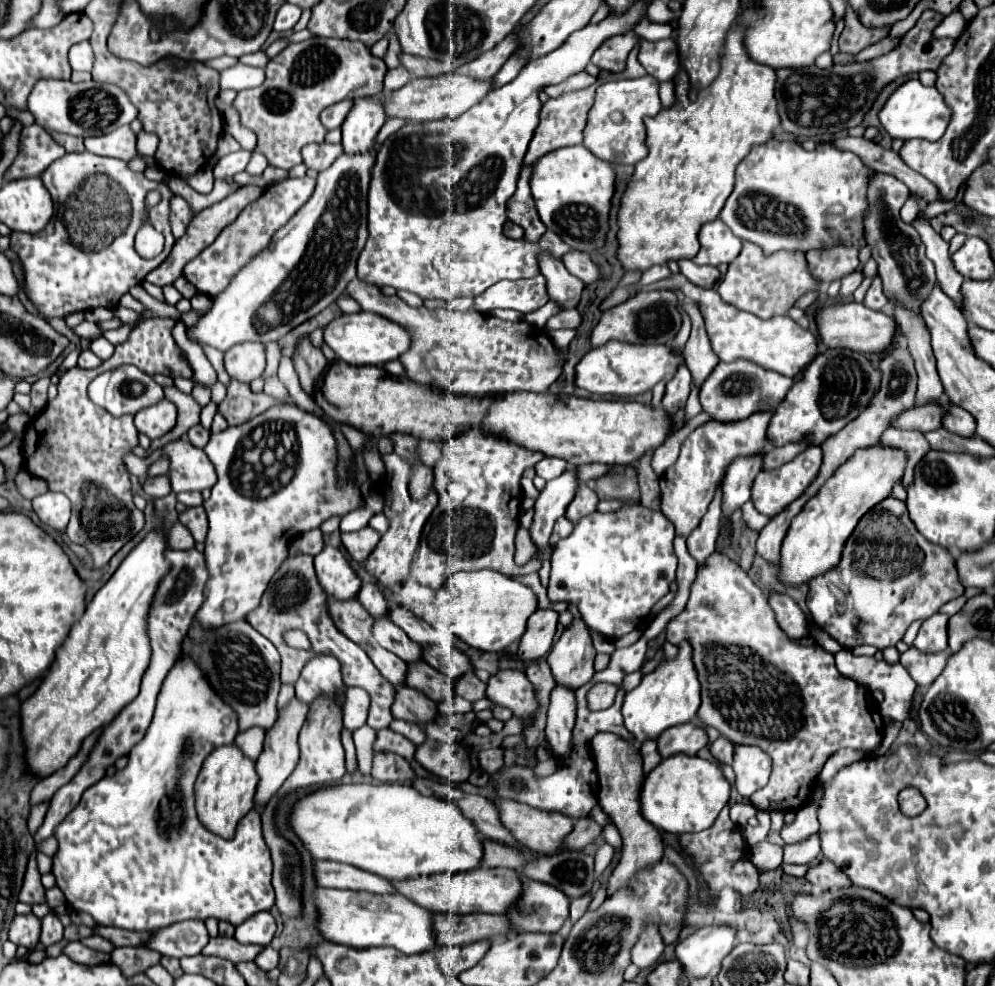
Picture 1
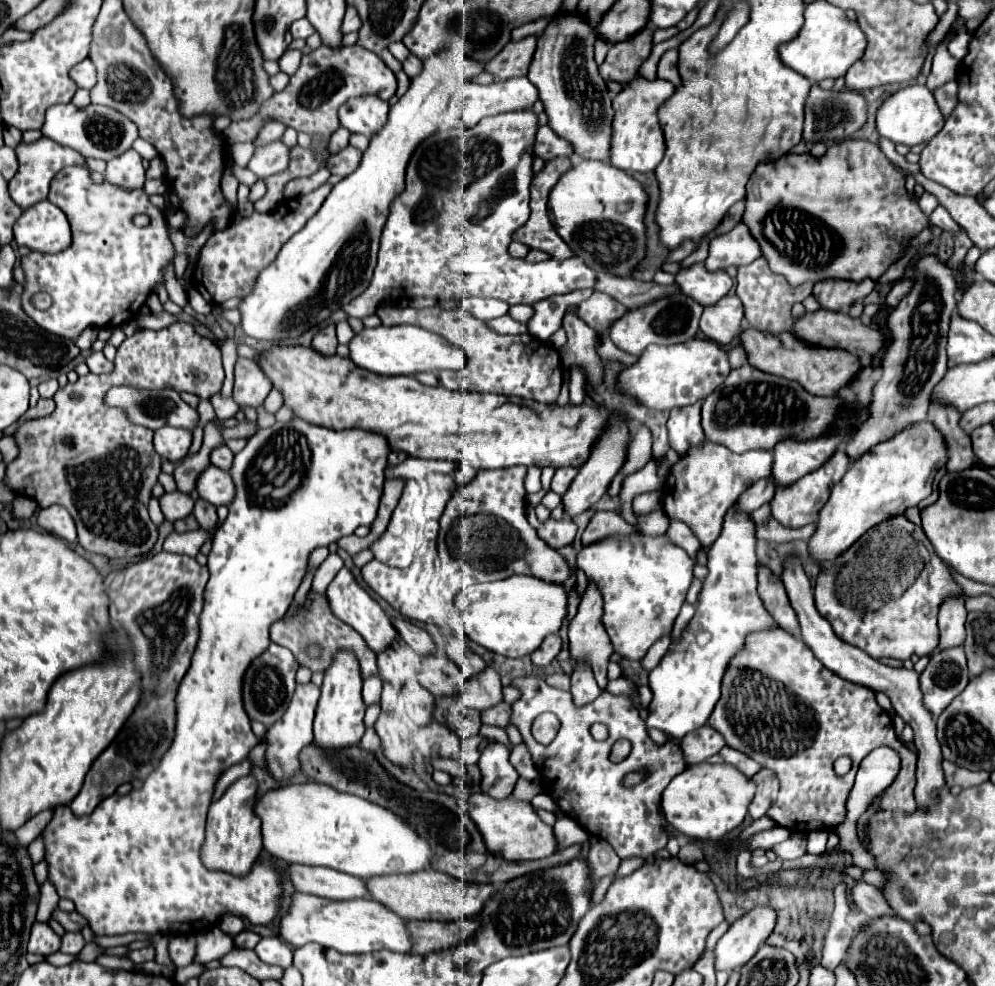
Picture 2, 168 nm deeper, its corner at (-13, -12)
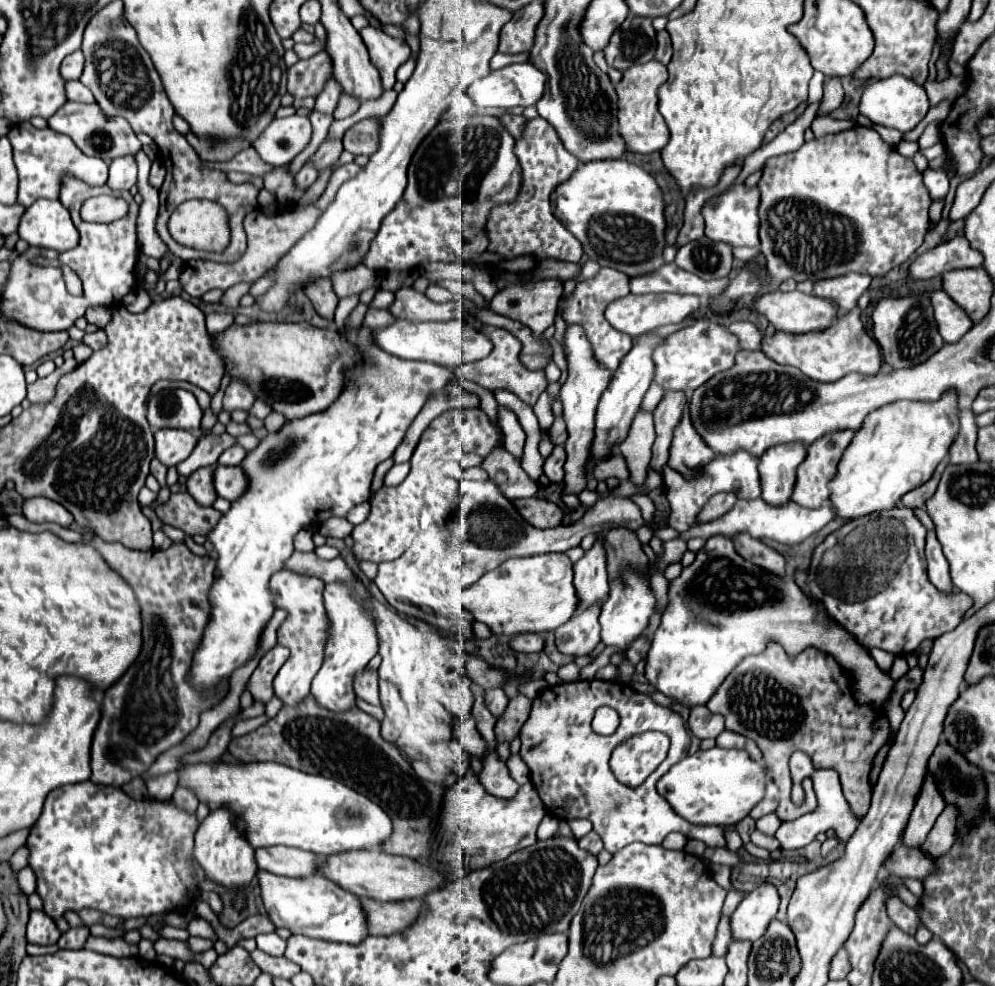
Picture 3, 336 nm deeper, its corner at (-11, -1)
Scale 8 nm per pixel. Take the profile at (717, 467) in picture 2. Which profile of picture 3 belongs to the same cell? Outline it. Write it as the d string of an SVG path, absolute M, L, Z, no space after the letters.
M735 451L731 455L715 455L715 459L707 463L703 475L687 479L687 481L683 475L679 475L669 465L665 465L665 471L663 471L665 495L673 509L673 515L669 515L669 525L677 529L679 533L689 531L691 527L697 525L697 515L701 507L707 503L707 499L721 491L735 491L739 499L761 497L761 479L759 479L757 467L759 467L759 459L755 455L747 455L747 451Z

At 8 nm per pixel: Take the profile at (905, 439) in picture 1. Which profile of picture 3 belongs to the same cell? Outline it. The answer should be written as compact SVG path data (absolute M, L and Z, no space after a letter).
M945 458L935 469L933 473L933 477L925 483L925 485L921 485L921 487L917 487L917 489L913 489L913 491L909 491L907 495L903 495L903 505L907 505L907 507L923 507L923 503L935 493L935 489L937 489L937 483L939 483L941 475L945 470L945 467L949 463L949 458Z

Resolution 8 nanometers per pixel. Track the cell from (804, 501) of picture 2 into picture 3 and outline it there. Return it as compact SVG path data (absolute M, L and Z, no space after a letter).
M839 431L835 435L825 435L809 445L805 461L797 467L797 481L791 493L793 503L807 509L817 509L827 501L827 483L833 479L837 463L853 435L853 431Z

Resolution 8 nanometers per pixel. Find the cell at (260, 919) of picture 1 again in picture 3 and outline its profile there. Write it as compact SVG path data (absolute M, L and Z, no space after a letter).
M261 933L255 937L255 941L257 941L257 949L275 957L281 957L287 947L287 941L283 941L277 933Z

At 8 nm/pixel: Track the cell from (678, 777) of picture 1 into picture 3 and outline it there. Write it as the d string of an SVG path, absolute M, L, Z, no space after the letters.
M719 749L697 751L673 765L657 783L657 791L677 815L699 825L737 825L761 801L765 791L765 769L747 751Z

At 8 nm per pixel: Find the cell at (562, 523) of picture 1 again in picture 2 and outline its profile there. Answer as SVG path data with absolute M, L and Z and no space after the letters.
M529 508L527 509L527 520L537 530L539 538L543 538L549 546L555 546L555 550L571 544L573 538L575 538L575 534L577 534L577 526L569 518L561 518L561 520L549 518L545 522L539 522L535 510Z

